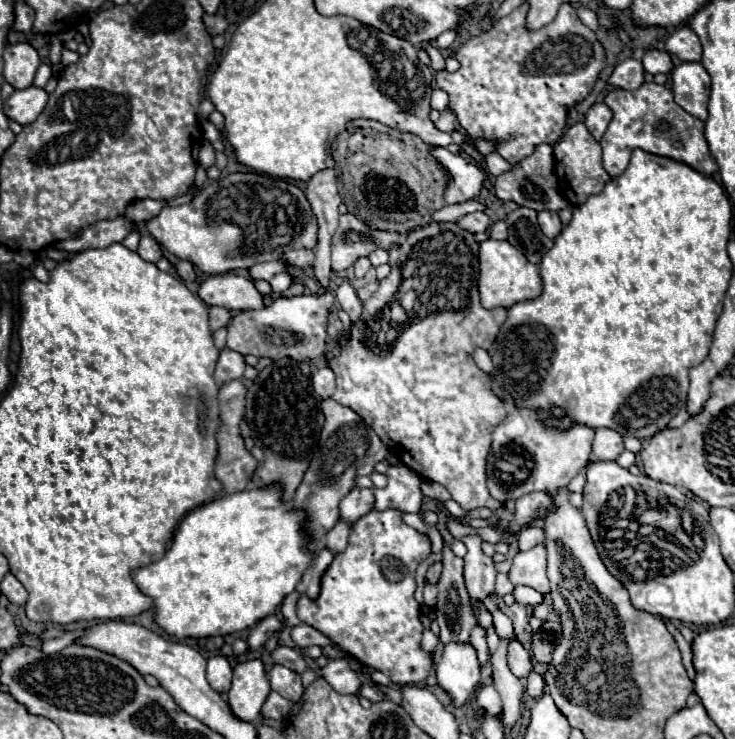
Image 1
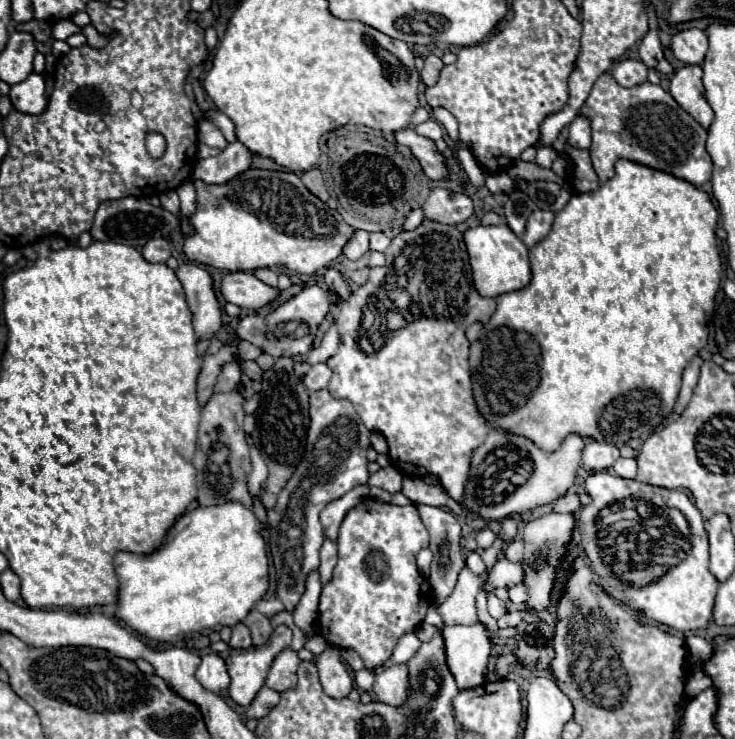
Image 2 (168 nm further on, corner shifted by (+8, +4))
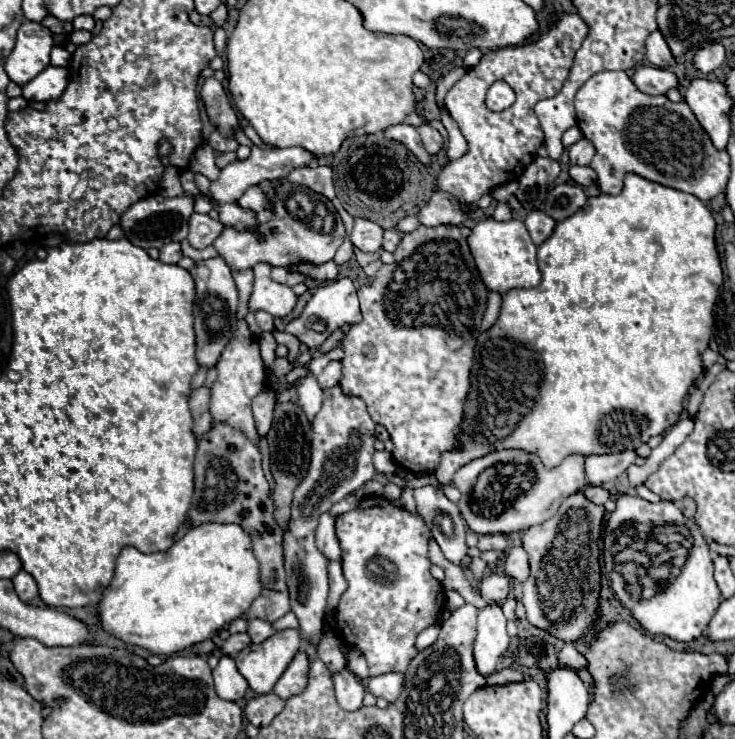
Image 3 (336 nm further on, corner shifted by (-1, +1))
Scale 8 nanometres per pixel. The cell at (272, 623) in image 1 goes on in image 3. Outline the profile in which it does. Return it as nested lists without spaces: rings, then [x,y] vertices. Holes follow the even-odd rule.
[[[234,634],[234,636],[230,636],[230,638],[224,642],[222,654],[226,654],[226,656],[236,656],[240,650],[248,648],[250,644],[252,644],[252,640],[250,640],[248,634]]]

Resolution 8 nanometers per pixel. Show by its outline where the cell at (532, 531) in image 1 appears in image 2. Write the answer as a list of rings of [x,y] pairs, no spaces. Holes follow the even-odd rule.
[[[515,537],[511,543],[507,543],[507,547],[503,549],[503,555],[509,561],[521,561],[523,559],[523,541],[521,541],[521,537]]]

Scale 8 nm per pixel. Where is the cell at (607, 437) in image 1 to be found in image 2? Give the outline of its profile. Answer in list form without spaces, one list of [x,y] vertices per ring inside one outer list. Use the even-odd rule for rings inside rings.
[[[587,443],[583,449],[583,463],[581,467],[589,473],[605,471],[613,467],[613,463],[619,459],[619,449],[609,443]]]

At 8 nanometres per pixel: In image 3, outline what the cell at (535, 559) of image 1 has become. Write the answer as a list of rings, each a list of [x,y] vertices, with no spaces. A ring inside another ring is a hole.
[[[490,574],[480,580],[480,592],[484,598],[498,602],[510,594],[512,584],[514,584],[514,580],[506,574]]]

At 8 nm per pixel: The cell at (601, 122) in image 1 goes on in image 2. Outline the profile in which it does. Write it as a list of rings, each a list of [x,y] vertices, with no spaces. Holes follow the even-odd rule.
[[[577,117],[569,125],[569,137],[567,137],[569,147],[573,149],[589,149],[591,147],[591,125],[589,119]]]

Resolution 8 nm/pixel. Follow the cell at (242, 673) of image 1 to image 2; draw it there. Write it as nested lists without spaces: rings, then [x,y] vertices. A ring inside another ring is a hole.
[[[285,625],[275,627],[269,643],[265,647],[232,649],[227,657],[227,669],[231,677],[231,699],[247,707],[257,691],[263,687],[273,659],[291,645],[291,629]]]

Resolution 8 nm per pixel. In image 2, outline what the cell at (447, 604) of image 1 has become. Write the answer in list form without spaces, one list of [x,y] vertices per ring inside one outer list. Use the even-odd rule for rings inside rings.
[[[417,505],[419,509],[419,515],[421,515],[421,521],[423,525],[427,527],[429,535],[431,535],[431,553],[433,553],[433,563],[431,563],[431,575],[429,575],[429,585],[433,589],[433,595],[435,595],[435,601],[437,603],[443,603],[455,583],[457,583],[457,577],[459,577],[459,571],[465,567],[465,557],[461,553],[461,525],[459,521],[455,519],[453,513],[449,513],[445,507],[431,507],[431,505]]]

